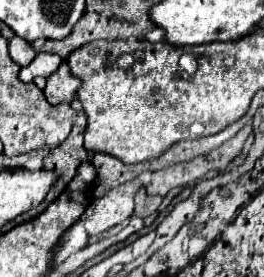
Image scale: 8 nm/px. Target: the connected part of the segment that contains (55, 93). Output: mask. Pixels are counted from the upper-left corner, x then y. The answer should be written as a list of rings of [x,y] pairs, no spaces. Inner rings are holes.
[[[65,62],[57,68],[57,72],[53,72],[47,78],[47,86],[43,88],[43,94],[47,98],[49,104],[57,106],[61,102],[71,102],[75,98],[75,90],[81,86],[79,78],[73,78],[69,74],[69,68],[65,66]]]

